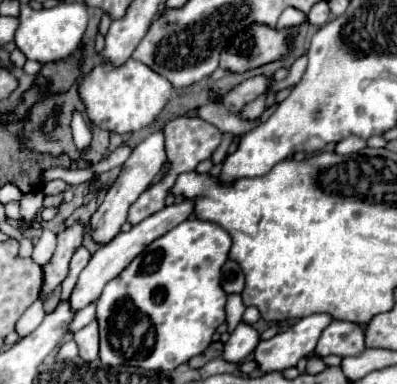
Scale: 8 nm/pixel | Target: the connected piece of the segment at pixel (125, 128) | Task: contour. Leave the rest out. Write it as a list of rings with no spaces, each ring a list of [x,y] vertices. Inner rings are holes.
[[[129,59],[123,67],[95,65],[95,69],[83,79],[79,91],[93,125],[113,133],[133,133],[157,119],[173,95],[173,85],[141,61]]]

